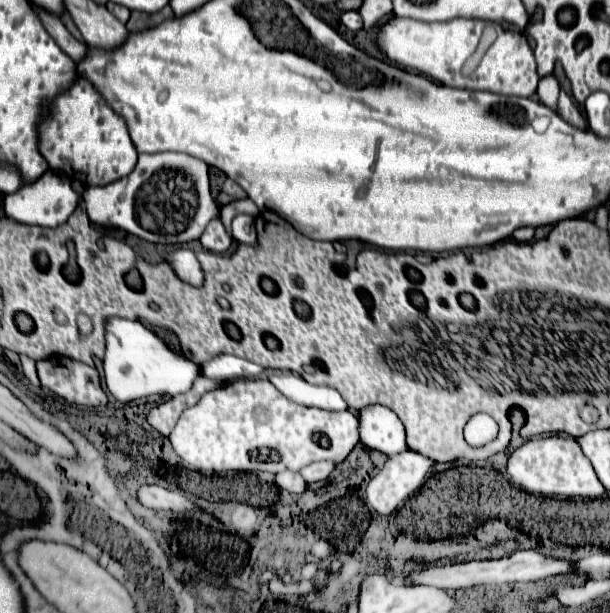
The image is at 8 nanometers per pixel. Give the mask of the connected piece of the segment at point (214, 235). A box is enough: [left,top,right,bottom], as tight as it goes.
[200,220,232,254]

